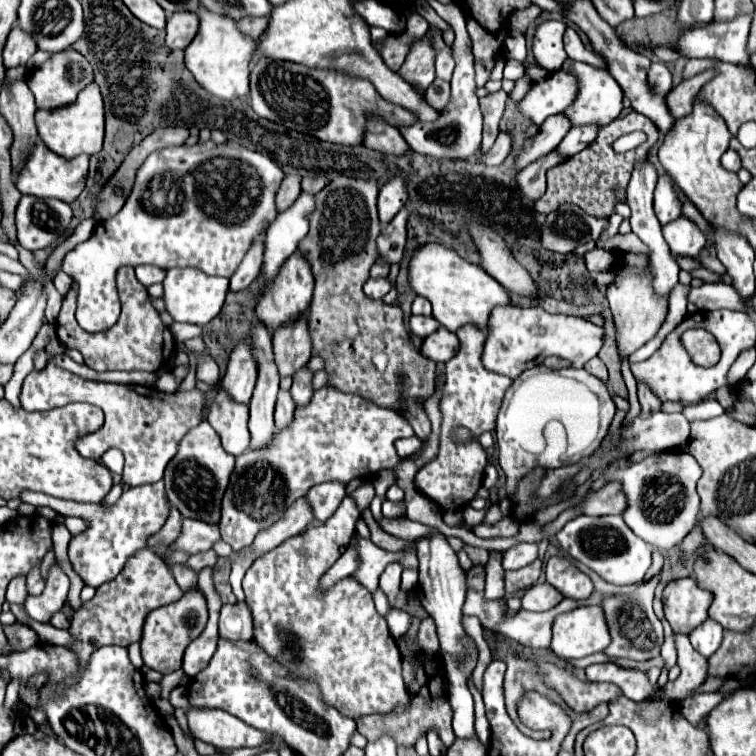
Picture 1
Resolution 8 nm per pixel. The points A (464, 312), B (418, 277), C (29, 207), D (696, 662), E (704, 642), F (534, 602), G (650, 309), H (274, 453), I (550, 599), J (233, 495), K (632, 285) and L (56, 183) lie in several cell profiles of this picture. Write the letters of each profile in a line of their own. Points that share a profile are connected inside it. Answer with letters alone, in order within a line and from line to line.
A B
C
D
E
F I
G K
H J
L

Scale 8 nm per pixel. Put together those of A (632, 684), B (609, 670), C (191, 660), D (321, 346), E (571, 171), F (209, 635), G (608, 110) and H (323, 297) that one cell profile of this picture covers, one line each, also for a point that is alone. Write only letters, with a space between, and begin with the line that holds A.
A B
C F
D H
E
G

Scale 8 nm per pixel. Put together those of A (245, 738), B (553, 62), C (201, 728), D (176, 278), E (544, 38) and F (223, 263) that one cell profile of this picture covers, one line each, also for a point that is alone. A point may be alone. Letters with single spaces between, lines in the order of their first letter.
A C
B E
D
F

